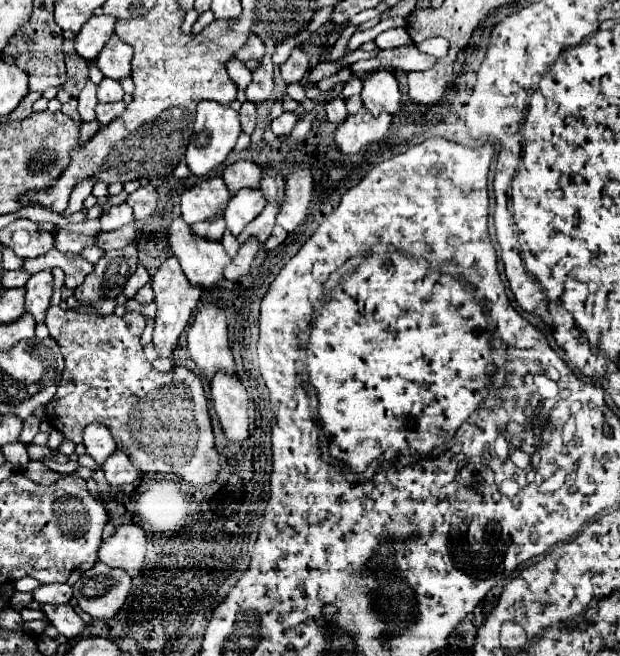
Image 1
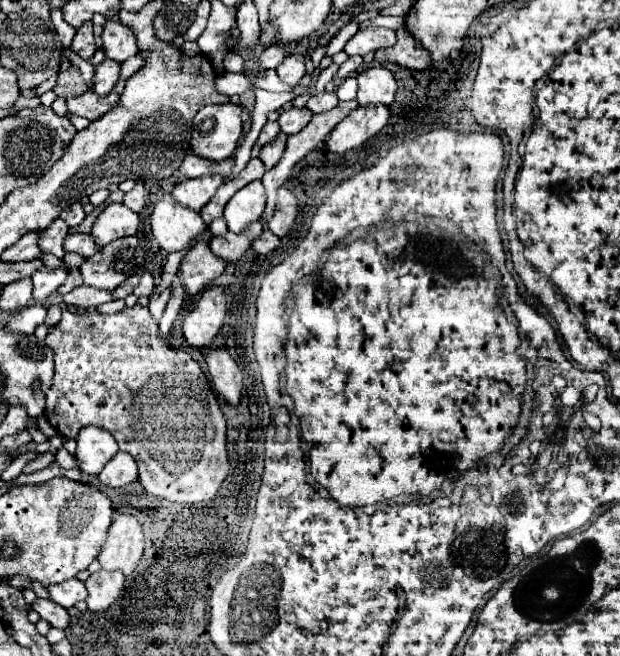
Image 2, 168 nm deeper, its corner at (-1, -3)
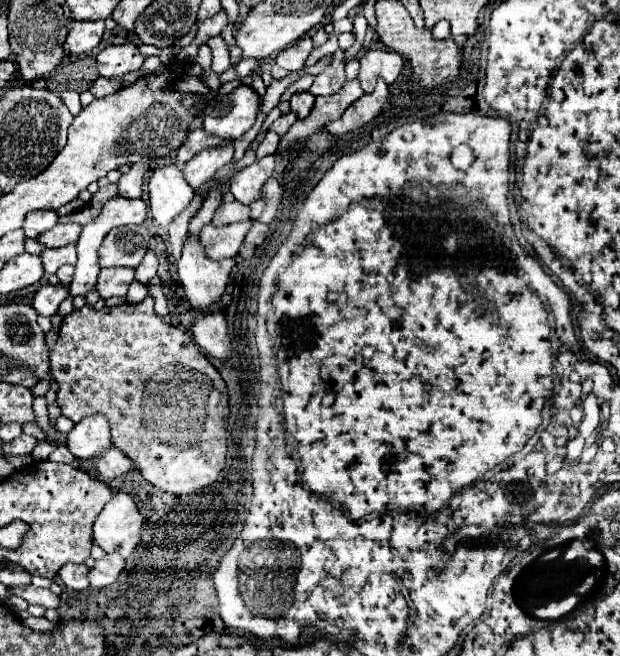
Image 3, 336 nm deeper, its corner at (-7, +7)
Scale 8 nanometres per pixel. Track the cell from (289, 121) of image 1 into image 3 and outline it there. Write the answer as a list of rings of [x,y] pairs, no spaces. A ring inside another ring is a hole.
[[[298,92],[290,98],[290,112],[298,118],[306,118],[314,106],[314,96],[310,92]]]

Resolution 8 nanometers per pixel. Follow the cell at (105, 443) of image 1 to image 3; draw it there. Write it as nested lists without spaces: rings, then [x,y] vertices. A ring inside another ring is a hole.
[[[102,414],[82,418],[68,434],[68,450],[78,460],[92,460],[112,446],[110,426]]]

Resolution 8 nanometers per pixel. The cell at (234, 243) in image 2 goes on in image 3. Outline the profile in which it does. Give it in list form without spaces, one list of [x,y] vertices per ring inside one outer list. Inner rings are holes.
[[[230,202],[230,204],[218,206],[218,210],[212,218],[212,224],[214,226],[230,226],[230,224],[244,222],[244,220],[250,220],[250,208],[240,202]]]

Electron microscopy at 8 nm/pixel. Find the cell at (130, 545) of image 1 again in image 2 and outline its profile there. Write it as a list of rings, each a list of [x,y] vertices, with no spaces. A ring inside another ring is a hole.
[[[114,512],[106,542],[98,554],[104,570],[120,570],[124,576],[132,574],[144,550],[144,534],[138,520],[130,514]]]

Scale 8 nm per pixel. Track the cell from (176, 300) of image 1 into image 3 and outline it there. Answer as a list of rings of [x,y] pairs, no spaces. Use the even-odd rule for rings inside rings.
[[[250,220],[240,222],[236,226],[224,226],[224,228],[216,228],[212,224],[204,226],[204,230],[200,232],[200,242],[206,250],[206,256],[210,260],[234,258],[240,252],[248,228],[250,228]]]

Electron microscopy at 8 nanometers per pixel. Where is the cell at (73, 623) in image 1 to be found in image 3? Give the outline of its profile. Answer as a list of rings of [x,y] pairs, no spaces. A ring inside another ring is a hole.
[[[32,584],[26,586],[24,590],[18,588],[18,590],[10,590],[12,594],[24,598],[28,604],[40,604],[44,608],[58,608],[60,606],[60,596],[56,596],[52,590],[46,590],[46,588],[34,588]]]

